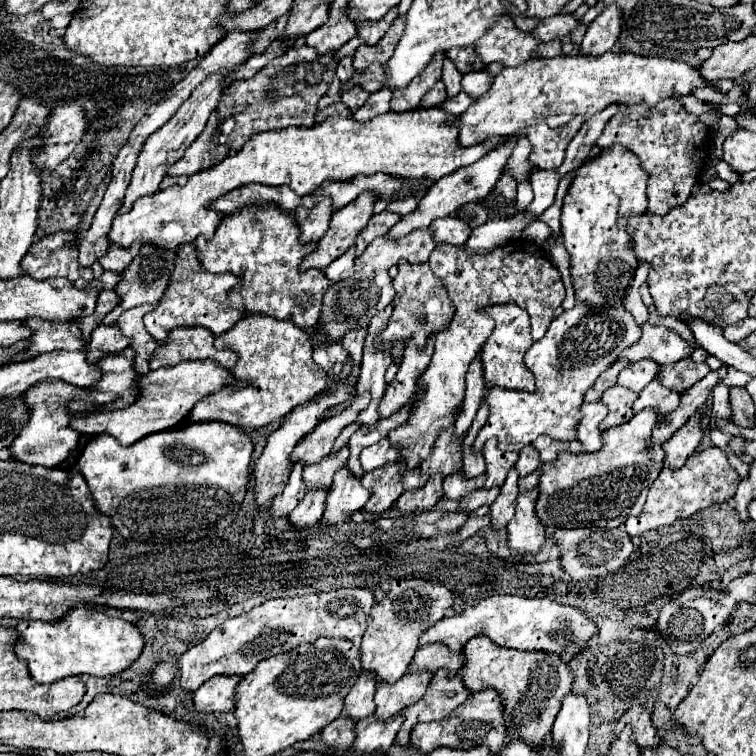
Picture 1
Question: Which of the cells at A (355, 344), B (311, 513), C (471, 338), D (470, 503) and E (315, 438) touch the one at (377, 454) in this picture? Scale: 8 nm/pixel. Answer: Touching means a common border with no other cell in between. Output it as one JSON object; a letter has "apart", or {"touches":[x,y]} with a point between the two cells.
{"A":"apart","B":"apart","C":{"touches":[394,446]},"D":"apart","E":"apart"}

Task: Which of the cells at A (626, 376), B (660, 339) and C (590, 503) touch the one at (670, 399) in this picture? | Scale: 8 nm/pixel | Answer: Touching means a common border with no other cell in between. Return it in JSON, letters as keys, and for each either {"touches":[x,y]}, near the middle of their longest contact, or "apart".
{"A":{"touches":[646,385]},"B":"apart","C":{"touches":[652,409]}}

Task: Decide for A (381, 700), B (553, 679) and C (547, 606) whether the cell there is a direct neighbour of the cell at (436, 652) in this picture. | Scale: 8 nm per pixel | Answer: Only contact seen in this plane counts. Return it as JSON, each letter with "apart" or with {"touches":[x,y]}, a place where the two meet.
{"A":{"touches":[419,671]},"B":{"touches":[463,663]},"C":{"touches":[441,643]}}

